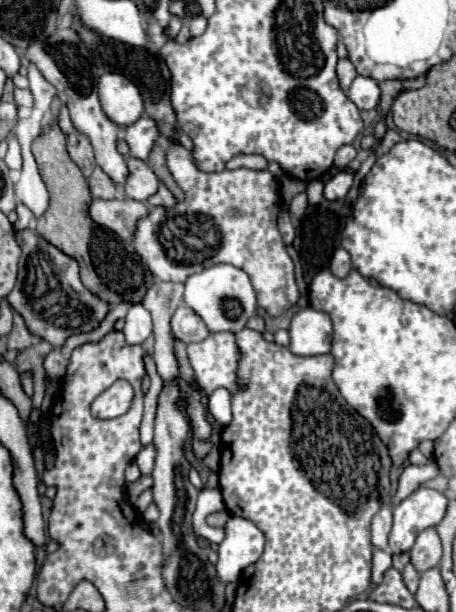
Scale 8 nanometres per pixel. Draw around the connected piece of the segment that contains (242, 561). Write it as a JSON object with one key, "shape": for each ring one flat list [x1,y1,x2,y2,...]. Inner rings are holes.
{"shape":[[230,517,226,523,226,539,220,543,220,549,218,549,220,559,216,563,216,571,218,571,218,577,222,579,222,583,238,582,242,571,260,559,262,549,264,549,262,531,258,531,258,527,254,523,250,523,248,519]]}

